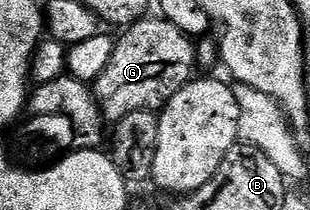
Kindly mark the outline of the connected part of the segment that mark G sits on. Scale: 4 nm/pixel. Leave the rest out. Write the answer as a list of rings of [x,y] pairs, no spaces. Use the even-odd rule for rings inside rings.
[[[162,17],[151,18],[139,19],[115,39],[113,57],[109,57],[105,73],[95,79],[95,100],[108,124],[119,123],[129,113],[162,112],[167,102],[196,74],[197,47],[192,36],[181,33],[181,29],[169,25]]]

